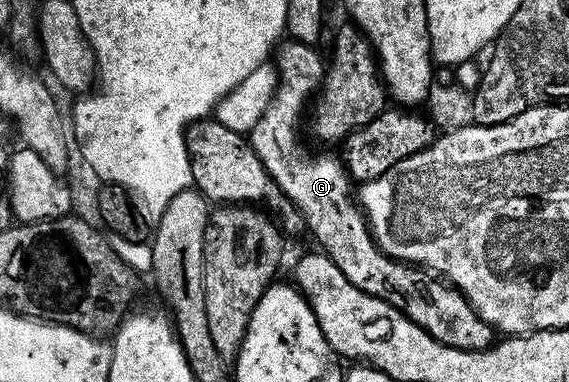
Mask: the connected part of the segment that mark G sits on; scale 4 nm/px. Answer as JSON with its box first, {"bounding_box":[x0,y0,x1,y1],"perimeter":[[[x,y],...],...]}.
{"bounding_box":[248,38,493,351],"perimeter":[[[293,38],[287,41],[287,44],[279,43],[276,48],[278,88],[274,98],[248,133],[252,150],[266,167],[267,174],[282,195],[302,213],[308,232],[310,228],[311,234],[318,239],[317,247],[357,289],[403,309],[410,320],[445,345],[470,351],[491,347],[493,328],[480,319],[457,288],[444,282],[428,281],[423,269],[395,260],[378,247],[352,195],[352,188],[350,192],[350,173],[341,159],[330,152],[322,152],[318,157],[306,157],[298,141],[297,128],[312,94],[319,91],[324,75],[324,60],[318,57],[317,47],[302,44]]]}

